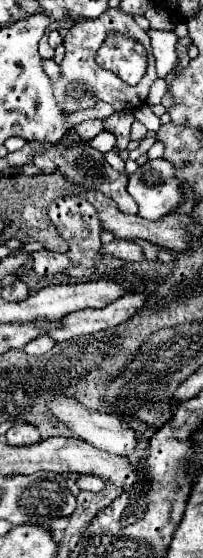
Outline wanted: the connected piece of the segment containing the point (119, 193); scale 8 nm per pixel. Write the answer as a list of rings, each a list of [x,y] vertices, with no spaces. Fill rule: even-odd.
[[[73,144],[71,148],[61,148],[61,146],[53,146],[49,148],[47,152],[39,154],[33,158],[33,164],[43,170],[45,174],[51,174],[51,172],[61,172],[67,180],[79,184],[79,186],[85,186],[85,188],[97,188],[99,192],[105,192],[107,196],[111,196],[117,206],[121,208],[121,212],[125,214],[137,214],[137,204],[135,200],[129,196],[127,192],[127,174],[121,174],[117,170],[113,170],[105,160],[103,160],[103,154],[97,152],[95,148],[91,148],[89,144]]]

